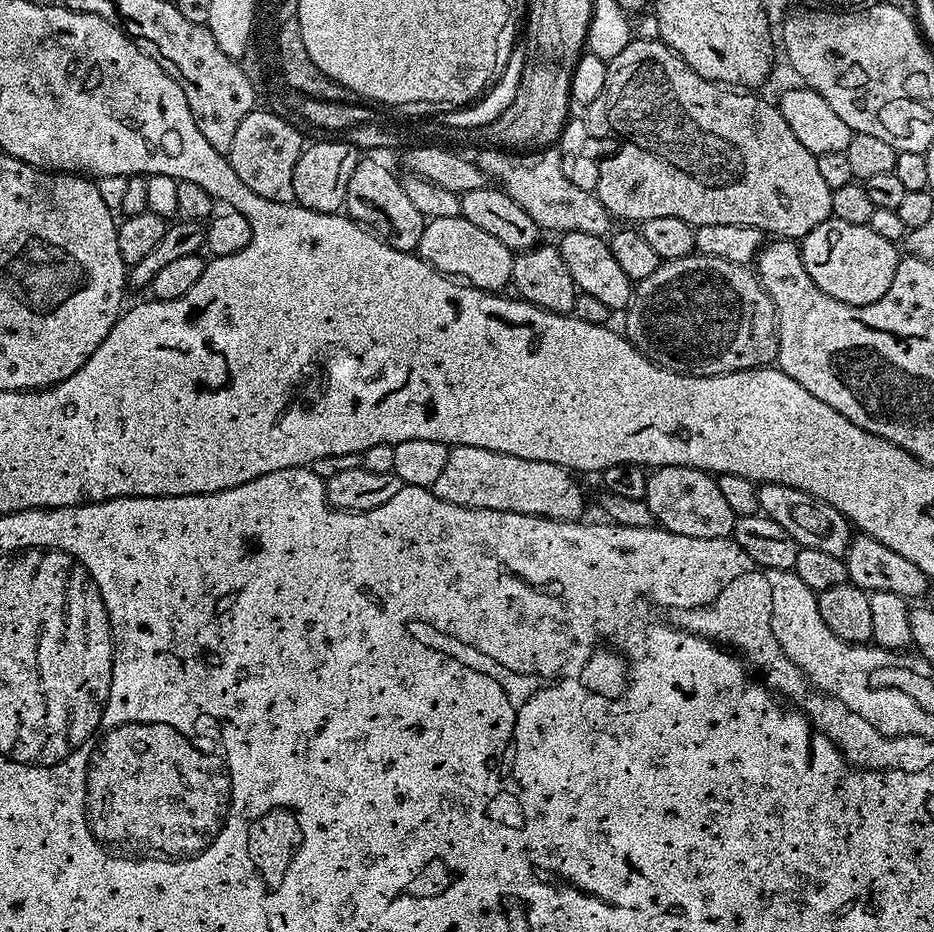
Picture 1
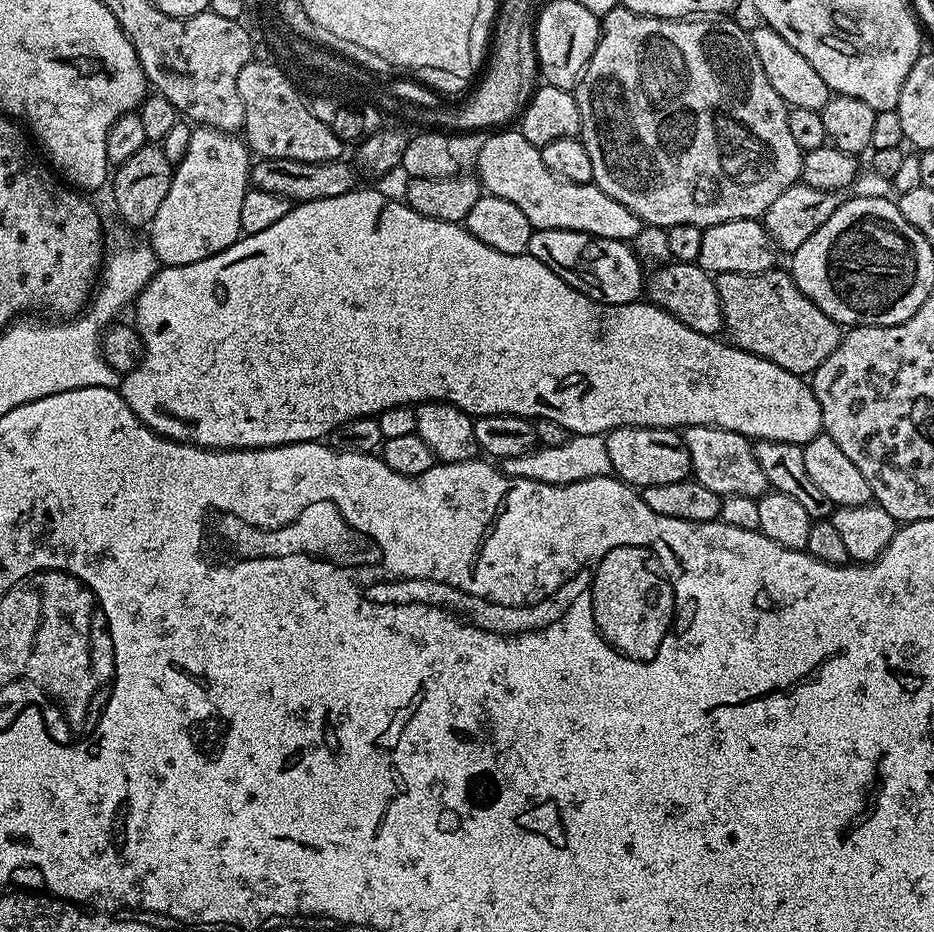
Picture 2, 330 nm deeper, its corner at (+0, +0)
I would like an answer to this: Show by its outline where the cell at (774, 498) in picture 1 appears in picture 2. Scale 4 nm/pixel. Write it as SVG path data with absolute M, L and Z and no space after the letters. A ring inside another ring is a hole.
M714 424L690 426L683 429L682 435L686 450L690 450L692 476L702 486L706 486L706 490L714 490L714 494L721 498L734 494L759 498L769 491L768 479L754 458L753 441L749 437L718 428Z

